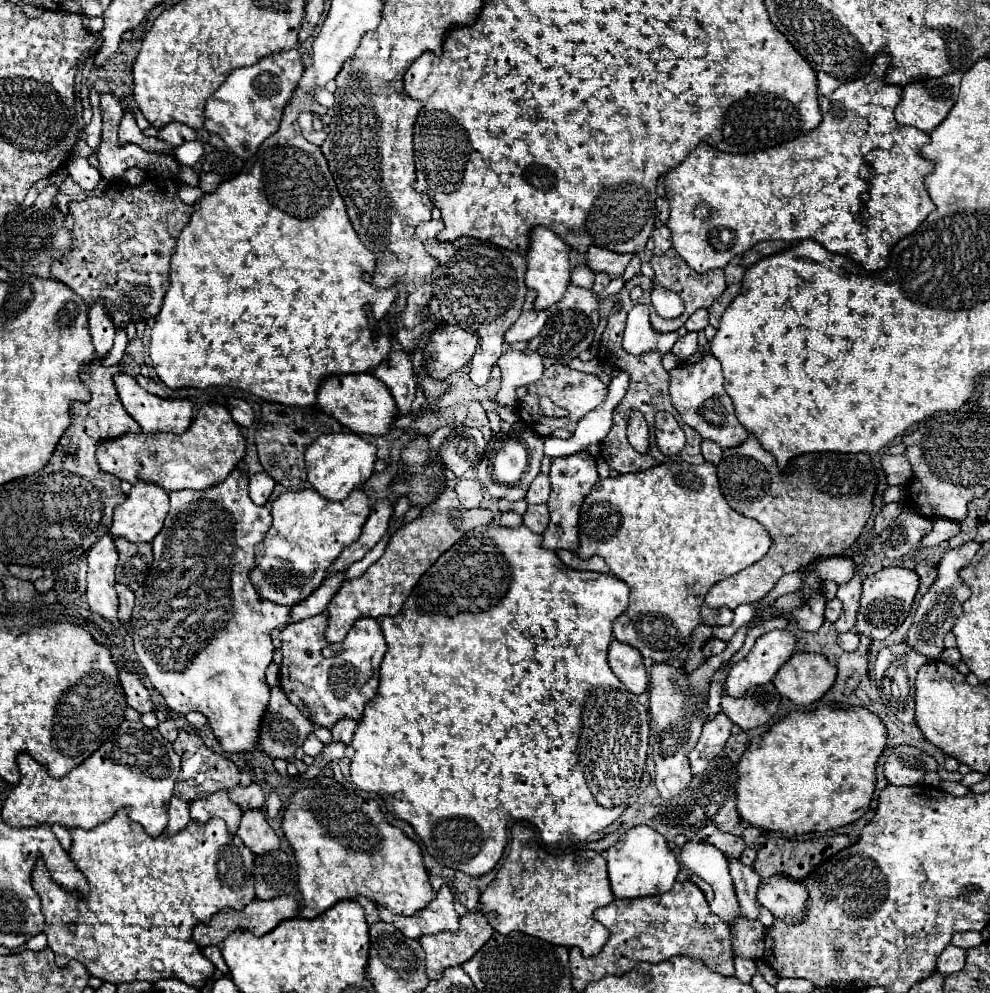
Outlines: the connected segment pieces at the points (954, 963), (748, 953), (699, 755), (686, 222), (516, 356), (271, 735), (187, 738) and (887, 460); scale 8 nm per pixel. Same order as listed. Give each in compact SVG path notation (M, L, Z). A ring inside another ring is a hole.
M950 944L938 958L938 972L954 974L954 972L960 972L964 968L964 964L966 964L966 950Z
M736 916L730 922L732 950L736 956L760 960L764 954L764 926L758 920L748 920L746 916Z
M722 712L716 714L714 720L710 720L710 722L704 724L702 734L700 734L700 740L696 742L694 750L688 754L692 774L702 774L706 770L706 766L710 764L710 760L726 744L732 726L734 726L732 720L726 714L722 714Z
M879 54L869 76L842 84L828 98L822 96L822 122L818 128L790 142L746 154L720 152L700 144L680 166L666 174L672 244L690 268L696 272L724 268L734 256L744 254L762 240L798 242L804 238L818 240L830 252L848 254L866 270L880 270L888 264L890 248L936 210L924 186L924 176L932 172L932 164L920 156L920 146L928 142L928 134L896 124L894 108L902 88L884 82L890 62L888 54Z
M508 350L500 356L498 366L502 370L502 386L496 400L508 406L516 406L516 388L518 386L530 386L540 380L542 376L542 356L538 352L514 352Z
M280 686L270 690L270 702L266 708L266 716L260 728L260 738L258 738L258 746L260 750L264 750L268 756L272 758L292 758L296 748L302 746L302 742L306 740L306 736L312 732L312 722L306 720L306 716L302 716L302 712L298 712L298 708L286 698L286 694L282 692Z
M182 730L174 742L174 750L182 758L182 768L180 768L180 776L178 776L174 794L182 796L188 802L202 798L202 796L208 796L210 792L216 792L216 790L228 790L240 782L238 766L232 760L228 760L226 756L216 754L210 748L206 748L204 742L192 732Z
M884 456L882 468L888 486L902 486L910 478L910 462L904 456Z

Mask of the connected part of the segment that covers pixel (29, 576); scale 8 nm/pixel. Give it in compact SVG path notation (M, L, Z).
M10 564L8 570L10 570L12 576L18 576L20 580L30 580L30 582L42 578L42 574L44 574L42 568L34 568L34 566L18 566L18 564Z

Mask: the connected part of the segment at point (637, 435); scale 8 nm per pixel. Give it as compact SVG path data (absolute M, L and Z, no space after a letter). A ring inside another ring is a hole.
M634 410L628 419L627 436L628 442L630 442L638 452L646 452L646 450L648 450L648 424L643 414L637 410Z

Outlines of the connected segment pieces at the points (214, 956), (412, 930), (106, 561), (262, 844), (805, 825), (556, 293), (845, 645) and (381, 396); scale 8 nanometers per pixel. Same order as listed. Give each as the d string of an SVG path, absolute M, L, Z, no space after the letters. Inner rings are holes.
M208 946L208 948L202 948L202 954L222 972L222 974L228 974L228 966L220 954L220 948L218 946Z
M444 884L434 898L430 900L428 906L424 906L422 910L418 910L412 916L402 916L402 914L392 914L390 910L386 910L384 906L378 906L380 912L380 920L394 924L404 936L408 938L420 938L424 934L434 934L434 932L444 932L444 930L458 930L458 916L456 910L452 906L452 892L450 888Z
M108 532L92 544L88 550L88 590L86 600L92 612L104 616L114 626L118 626L118 598L116 598L116 578L114 568L118 562L118 552L114 536Z
M260 808L246 810L240 822L240 828L236 832L242 842L254 852L254 854L264 854L270 850L278 850L280 840L276 832L270 828L270 824L264 818L264 812Z
M820 706L816 710L810 712L790 712L786 718L782 718L778 724L774 724L764 736L758 736L750 742L748 750L744 752L740 764L738 764L738 812L742 816L742 820L746 820L748 824L756 826L756 828L764 828L764 830L778 830L778 832L786 832L786 834L804 834L804 832L826 832L826 830L834 830L846 824L852 824L856 820L860 820L864 816L864 812L870 806L872 794L874 794L874 784L876 784L876 762L882 756L884 748L886 748L886 726L882 724L882 720L872 714L870 710L862 708L862 706Z
M536 226L530 232L530 248L526 252L526 286L536 290L536 310L546 310L558 300L562 300L566 286L570 284L570 264L568 264L568 246L548 228Z
M850 630L850 632L846 632L846 634L838 634L838 646L840 646L844 652L854 652L854 650L858 648L858 640L860 640L860 636L858 636L858 632L854 632L854 630Z
M334 374L322 380L318 388L316 402L328 416L336 418L342 426L350 428L354 434L386 434L398 416L396 404L388 388L376 380L372 374Z

